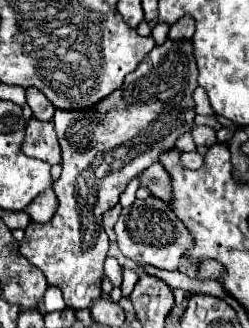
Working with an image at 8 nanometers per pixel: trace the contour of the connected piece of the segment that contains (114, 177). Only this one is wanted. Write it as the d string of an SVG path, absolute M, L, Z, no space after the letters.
M166 39L162 45L156 45L152 49L152 53L138 65L138 69L130 75L126 75L124 79L124 85L114 91L110 97L106 97L106 101L100 101L94 109L82 109L82 111L56 111L54 115L54 125L56 125L56 133L58 133L58 143L62 147L62 175L60 179L54 183L54 191L56 191L56 197L58 197L58 211L54 213L52 221L48 223L30 223L26 227L26 235L24 239L20 241L20 247L18 251L38 269L42 269L42 273L46 275L48 279L48 285L54 285L58 287L62 293L64 293L64 301L68 307L90 307L92 301L100 299L102 295L102 289L100 289L100 281L102 281L102 275L104 275L104 259L106 259L106 253L108 253L108 235L102 227L102 213L112 209L116 203L118 203L118 197L120 193L126 189L126 185L138 177L146 167L150 167L152 163L158 161L158 153L162 153L162 149L172 149L176 139L182 135L182 133L188 133L192 131L194 127L194 117L196 117L196 111L194 111L194 99L192 99L192 93L194 89L198 87L198 67L196 67L196 59L194 59L194 47L192 47L192 41L172 41L172 39Z

